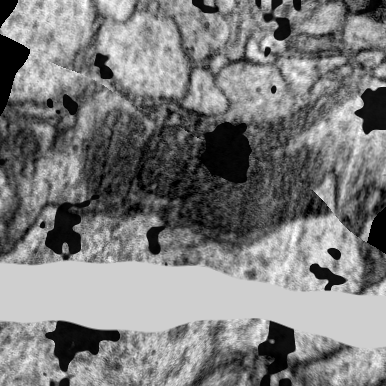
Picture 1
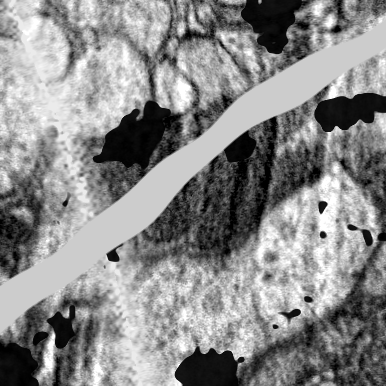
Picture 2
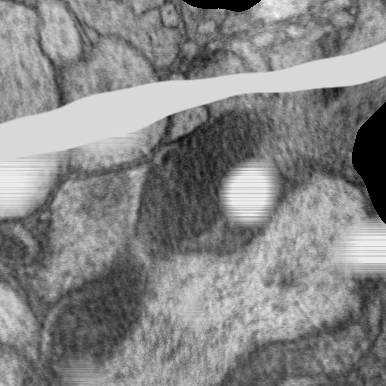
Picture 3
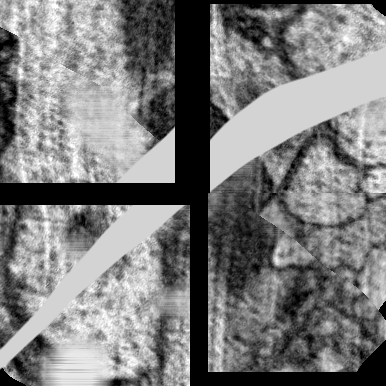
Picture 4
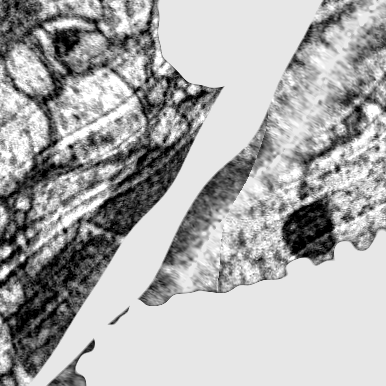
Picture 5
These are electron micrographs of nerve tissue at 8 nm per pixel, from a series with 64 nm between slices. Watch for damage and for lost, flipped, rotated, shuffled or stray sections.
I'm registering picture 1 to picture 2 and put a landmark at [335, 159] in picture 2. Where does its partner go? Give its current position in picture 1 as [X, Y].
[332, 170]

